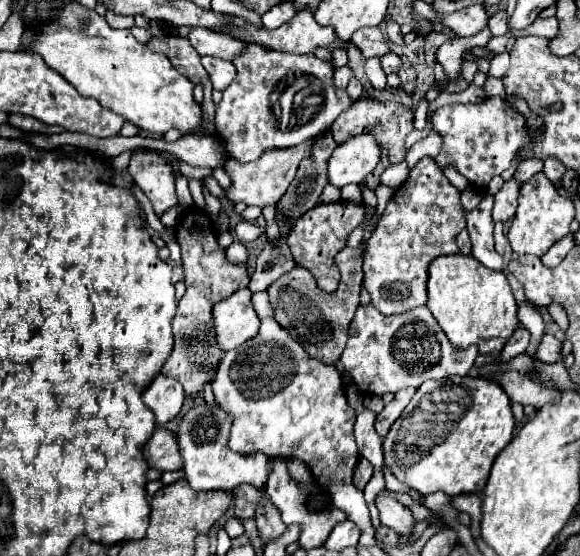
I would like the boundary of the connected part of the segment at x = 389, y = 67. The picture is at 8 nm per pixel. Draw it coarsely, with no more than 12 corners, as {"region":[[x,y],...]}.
{"region":[[387,52],[381,58],[381,68],[385,74],[397,72],[401,58],[395,52]]}

